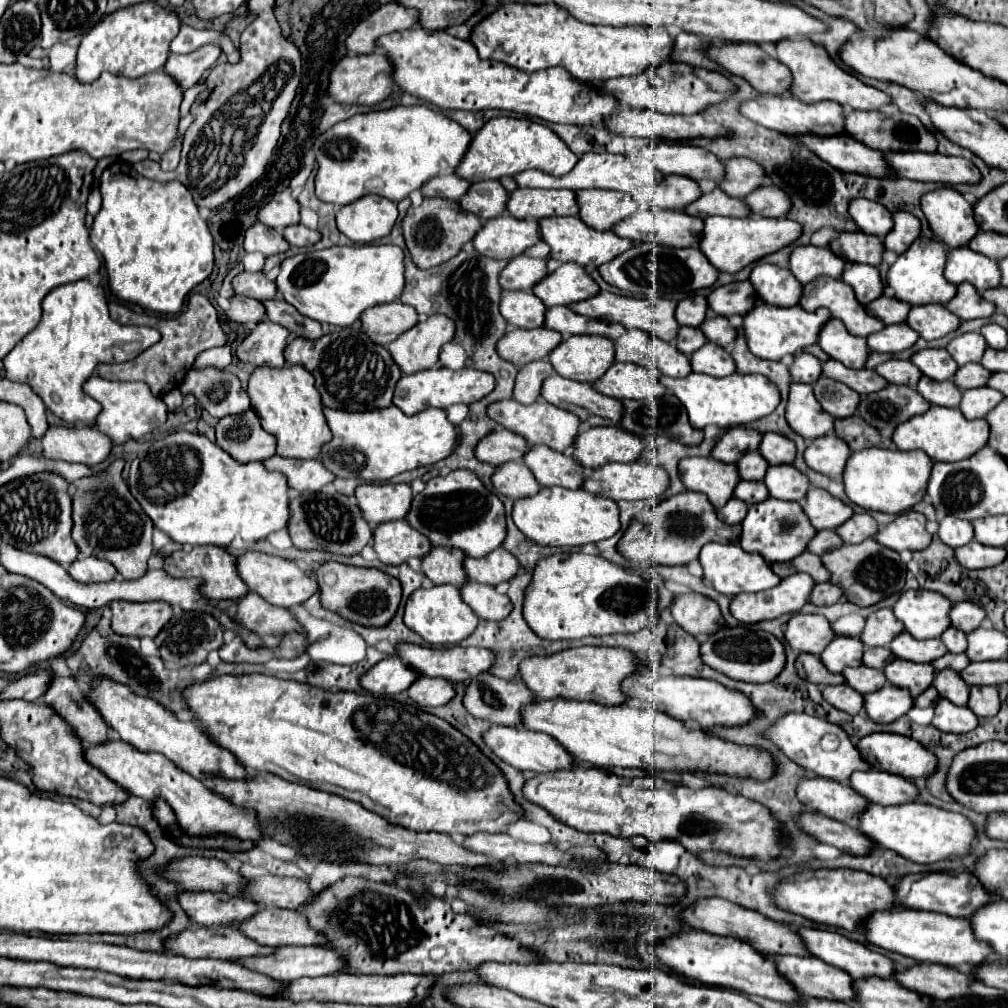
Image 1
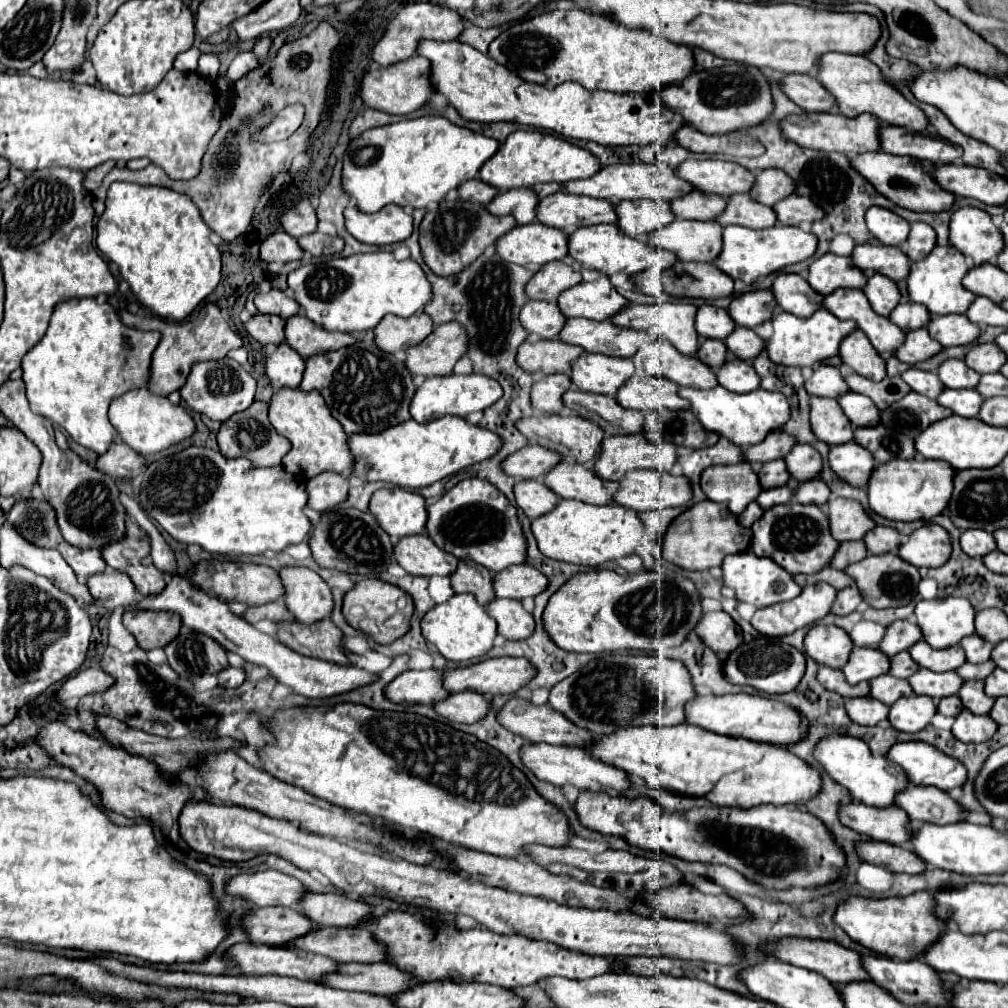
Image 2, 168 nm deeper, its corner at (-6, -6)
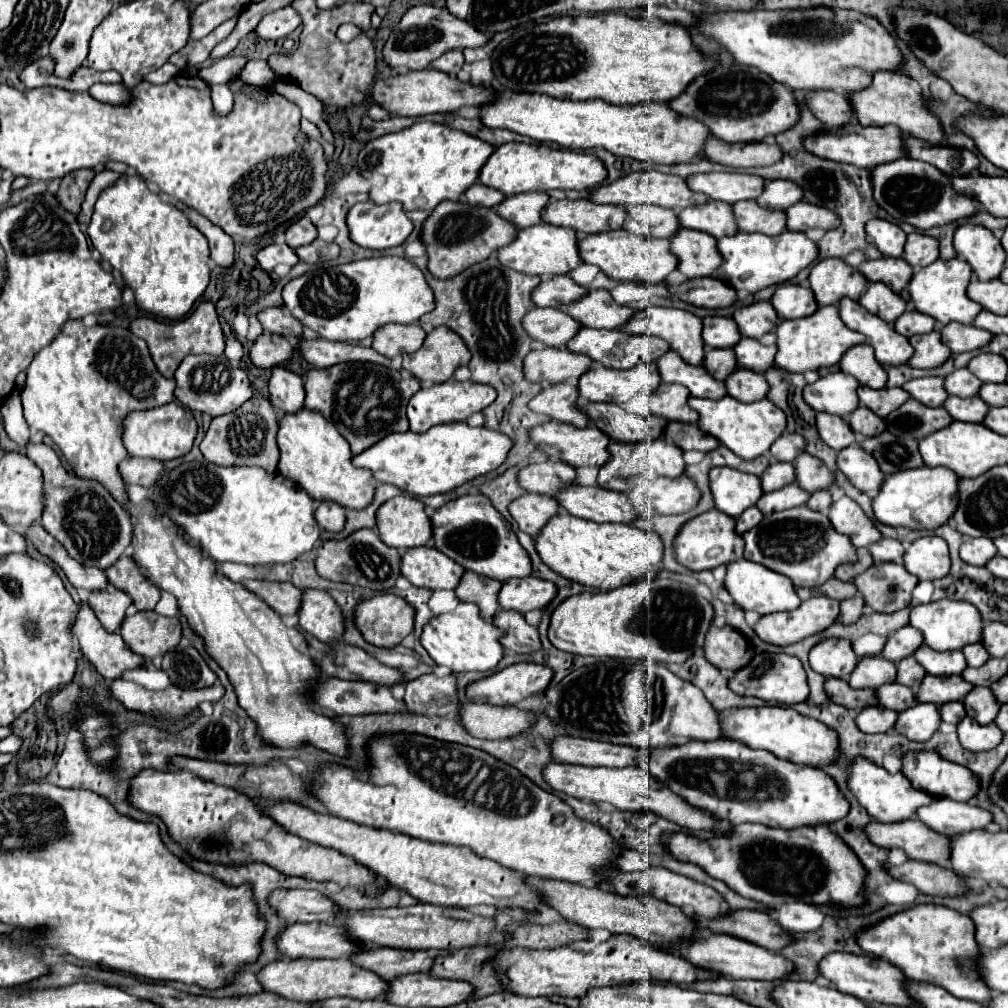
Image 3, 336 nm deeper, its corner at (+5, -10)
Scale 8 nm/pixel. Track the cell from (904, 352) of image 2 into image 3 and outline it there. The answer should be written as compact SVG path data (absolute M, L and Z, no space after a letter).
M933 330L929 334L911 336L909 342L915 348L913 358L909 360L909 366L913 366L913 368L937 368L951 356L951 350L947 346L943 346L937 330Z

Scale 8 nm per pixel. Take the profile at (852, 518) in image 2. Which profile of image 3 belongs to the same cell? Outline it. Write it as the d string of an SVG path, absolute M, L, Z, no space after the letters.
M843 496L837 502L833 502L829 520L835 526L835 530L847 534L857 548L869 546L875 540L883 538L881 532L875 528L875 524L859 508L859 504L855 504L849 496Z

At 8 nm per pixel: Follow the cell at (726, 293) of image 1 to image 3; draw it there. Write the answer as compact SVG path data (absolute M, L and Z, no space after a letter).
M755 302L751 306L739 308L733 314L733 320L739 324L743 336L761 338L767 332L773 332L779 324L779 316L769 302Z

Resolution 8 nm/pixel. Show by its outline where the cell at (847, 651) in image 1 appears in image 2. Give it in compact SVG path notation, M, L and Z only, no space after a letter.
M854 648L850 660L842 666L848 684L858 684L862 680L872 680L886 674L890 668L890 658L874 648Z

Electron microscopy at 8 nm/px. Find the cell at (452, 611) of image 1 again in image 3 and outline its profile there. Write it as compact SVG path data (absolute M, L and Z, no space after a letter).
M461 602L457 610L439 614L435 620L431 620L421 634L421 644L429 652L429 656L435 660L437 666L449 668L453 674L475 670L475 672L489 672L493 670L501 658L503 658L503 644L499 642L503 638L503 630L497 628L491 622L485 622L479 616L479 606Z

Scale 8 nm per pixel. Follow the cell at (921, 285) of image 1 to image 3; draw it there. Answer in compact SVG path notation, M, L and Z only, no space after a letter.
M939 258L933 264L917 270L913 274L913 278L909 282L909 294L911 294L915 308L927 316L933 316L941 326L947 326L949 322L973 324L975 316L983 308L967 296L967 284L971 282L971 278L973 278L971 266L963 258L953 258L949 262Z

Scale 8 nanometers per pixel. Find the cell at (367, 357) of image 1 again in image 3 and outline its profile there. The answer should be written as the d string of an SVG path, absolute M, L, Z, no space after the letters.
M349 362L307 372L305 408L321 412L351 444L353 454L359 454L391 432L409 430L405 408L417 390L421 390L419 380L413 376L403 378L399 370L367 362Z

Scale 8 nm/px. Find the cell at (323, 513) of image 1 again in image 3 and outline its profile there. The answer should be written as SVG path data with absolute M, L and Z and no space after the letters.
M371 528L357 530L345 540L327 540L319 546L317 552L319 554L315 560L315 568L317 568L317 574L325 580L347 582L353 586L371 588L371 590L381 592L381 590L391 590L395 586L395 580L401 576L399 550L383 544L377 530L371 530Z

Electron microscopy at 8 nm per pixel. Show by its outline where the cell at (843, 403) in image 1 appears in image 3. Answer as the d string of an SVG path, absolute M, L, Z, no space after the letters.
M859 406L855 412L849 414L849 426L853 432L865 434L865 436L877 436L877 432L885 430L885 420L873 414L869 408Z

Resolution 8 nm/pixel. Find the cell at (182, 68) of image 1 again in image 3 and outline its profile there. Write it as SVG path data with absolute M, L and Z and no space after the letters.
M285 6L281 10L263 16L263 20L257 24L257 36L279 40L279 38L287 38L299 26L301 26L301 16L291 6Z

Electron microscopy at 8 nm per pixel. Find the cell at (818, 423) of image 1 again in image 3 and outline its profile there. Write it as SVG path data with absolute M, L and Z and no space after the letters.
M817 412L817 430L823 442L837 452L855 442L855 434L851 432L851 426L843 418L827 412Z

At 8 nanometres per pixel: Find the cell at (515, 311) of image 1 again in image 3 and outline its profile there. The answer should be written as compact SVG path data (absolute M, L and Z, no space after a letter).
M537 306L525 314L523 326L533 340L541 340L553 348L565 346L567 340L571 340L575 332L579 332L581 328L581 324L567 312L559 308L537 308Z

